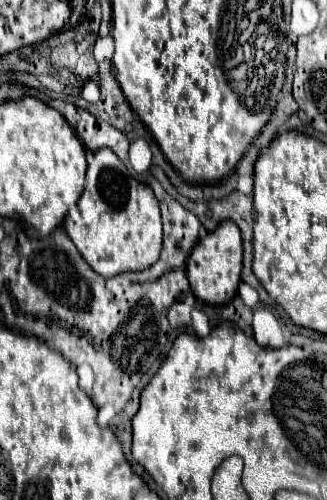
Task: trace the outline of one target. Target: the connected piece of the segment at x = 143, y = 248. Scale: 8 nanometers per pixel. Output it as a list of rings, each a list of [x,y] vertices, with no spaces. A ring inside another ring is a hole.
[[[99,149],[89,159],[89,169],[87,164],[85,177],[81,181],[81,197],[77,199],[75,205],[71,205],[67,209],[67,215],[61,226],[71,237],[71,241],[77,245],[83,259],[103,277],[115,277],[115,275],[121,275],[127,271],[143,271],[149,265],[153,265],[153,261],[157,261],[157,257],[161,253],[163,233],[161,233],[159,201],[155,199],[153,191],[147,185],[143,185],[131,177],[127,167],[119,161],[119,157],[111,149]],[[97,207],[103,207],[103,221],[97,221],[97,215],[101,215],[101,209],[97,209]]]

